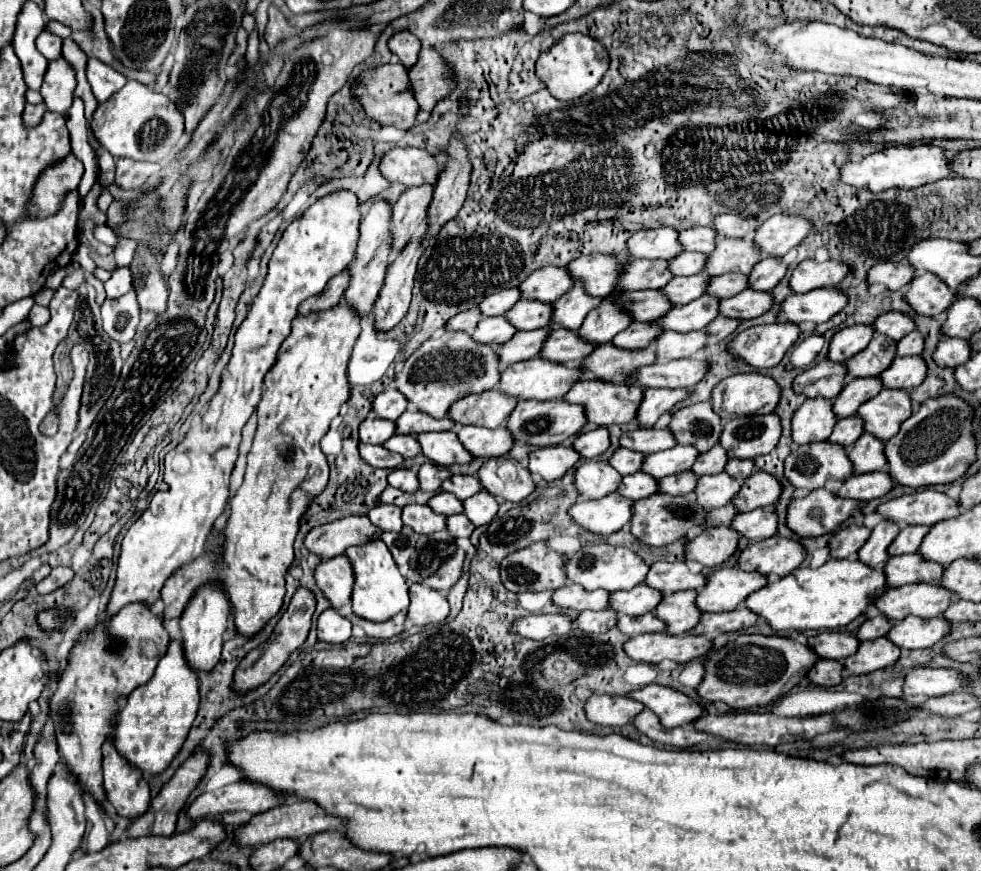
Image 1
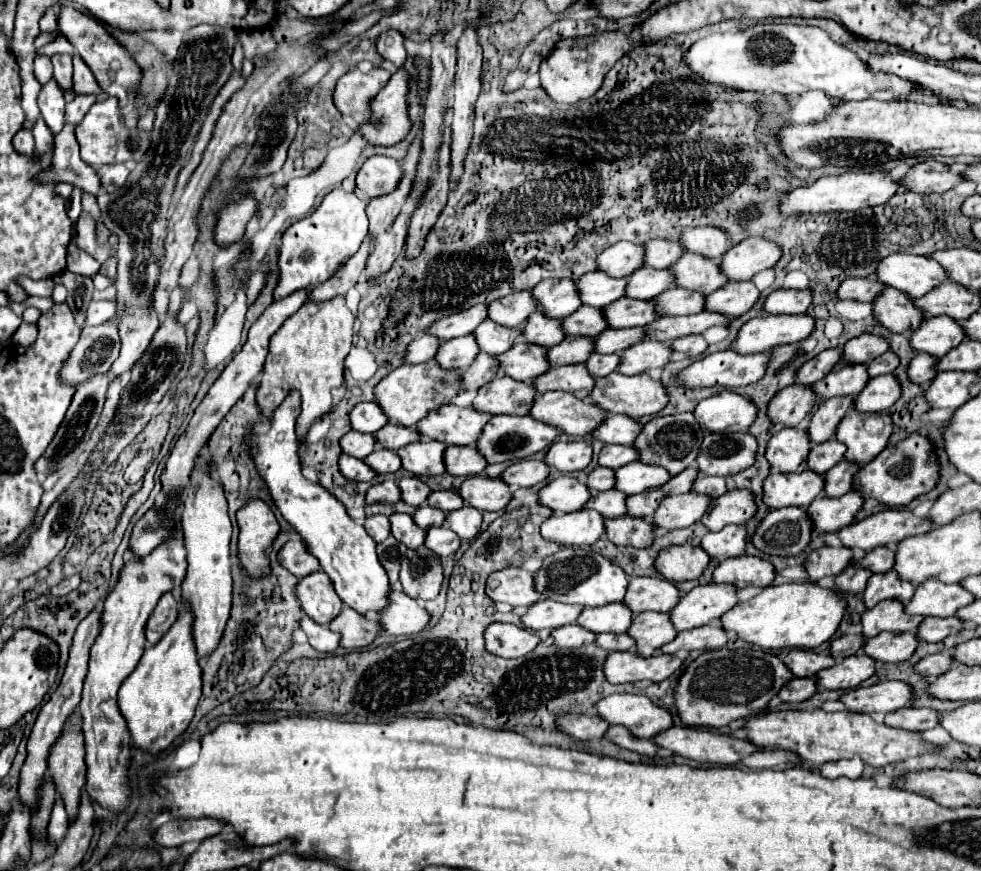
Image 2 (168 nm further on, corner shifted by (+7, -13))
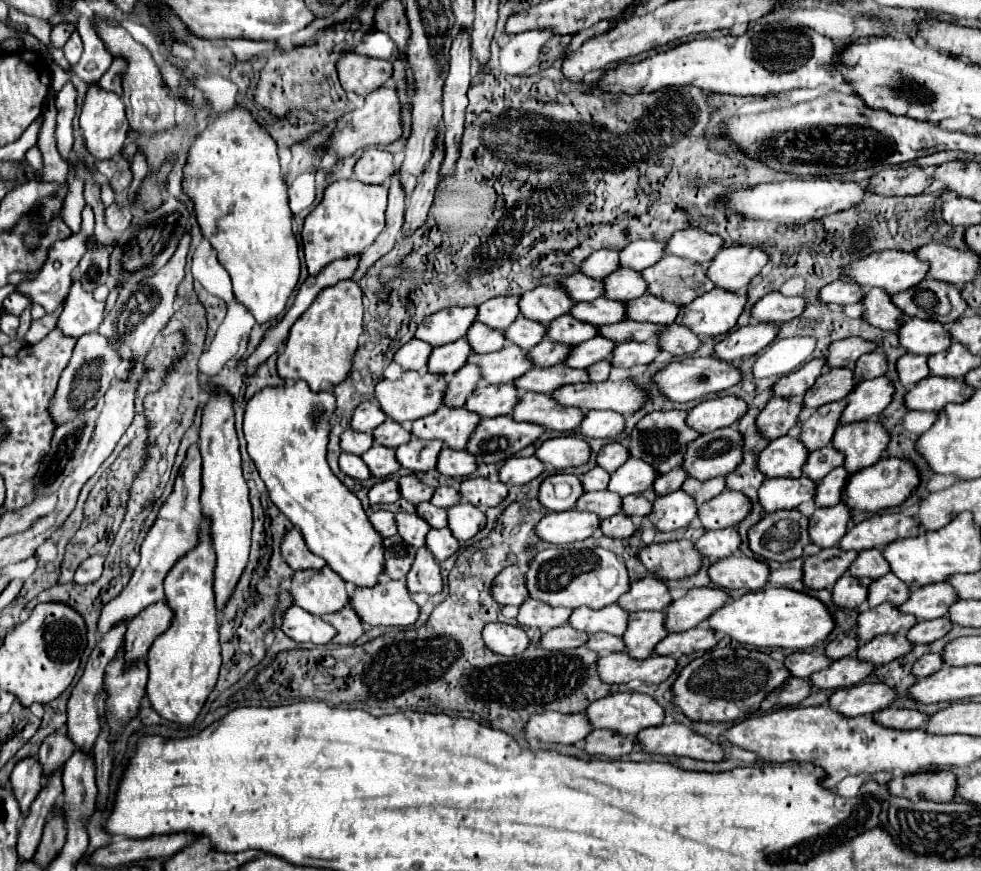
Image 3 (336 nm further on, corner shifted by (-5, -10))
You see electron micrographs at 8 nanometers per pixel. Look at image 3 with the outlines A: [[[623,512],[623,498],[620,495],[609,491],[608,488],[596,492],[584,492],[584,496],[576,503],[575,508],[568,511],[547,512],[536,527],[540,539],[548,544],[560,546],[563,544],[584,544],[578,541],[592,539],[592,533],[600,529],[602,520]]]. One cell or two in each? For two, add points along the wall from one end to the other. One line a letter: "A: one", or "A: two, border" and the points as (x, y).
A: two, border (574, 508), (595, 512), (602, 519)

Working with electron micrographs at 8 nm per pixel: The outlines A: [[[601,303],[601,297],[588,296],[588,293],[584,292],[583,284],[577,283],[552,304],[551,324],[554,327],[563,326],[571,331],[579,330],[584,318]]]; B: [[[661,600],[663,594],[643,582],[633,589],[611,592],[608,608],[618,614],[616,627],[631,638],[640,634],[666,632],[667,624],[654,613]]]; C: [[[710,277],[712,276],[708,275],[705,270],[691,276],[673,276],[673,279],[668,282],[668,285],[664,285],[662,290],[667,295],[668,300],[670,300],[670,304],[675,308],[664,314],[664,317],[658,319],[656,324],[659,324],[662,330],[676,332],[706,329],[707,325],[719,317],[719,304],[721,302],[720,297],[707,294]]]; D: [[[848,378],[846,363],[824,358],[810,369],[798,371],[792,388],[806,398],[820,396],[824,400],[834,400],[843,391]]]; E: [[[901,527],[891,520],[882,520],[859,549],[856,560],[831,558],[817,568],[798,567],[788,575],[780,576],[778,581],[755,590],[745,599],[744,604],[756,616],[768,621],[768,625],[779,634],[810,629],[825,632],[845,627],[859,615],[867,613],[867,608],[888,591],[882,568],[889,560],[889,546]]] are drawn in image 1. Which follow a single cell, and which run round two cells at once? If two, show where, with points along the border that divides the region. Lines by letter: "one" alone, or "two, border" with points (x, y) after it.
A: one
B: two, border (653, 612), (645, 612), (639, 615), (618, 614)
C: two, border (706, 294), (690, 301), (675, 307)
D: one
E: two, border (857, 560), (868, 564), (872, 568), (879, 568), (881, 570)

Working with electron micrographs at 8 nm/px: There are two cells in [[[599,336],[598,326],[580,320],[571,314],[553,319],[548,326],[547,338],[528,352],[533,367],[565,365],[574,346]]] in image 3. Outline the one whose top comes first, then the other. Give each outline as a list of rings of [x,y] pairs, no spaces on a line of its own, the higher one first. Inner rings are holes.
[[[571,314],[561,315],[553,319],[548,326],[547,338],[567,345],[580,345],[588,339],[599,336],[598,326],[580,320]]]
[[[544,338],[536,347],[528,352],[528,357],[533,367],[552,367],[559,364],[565,365],[574,345],[558,343],[549,338]]]

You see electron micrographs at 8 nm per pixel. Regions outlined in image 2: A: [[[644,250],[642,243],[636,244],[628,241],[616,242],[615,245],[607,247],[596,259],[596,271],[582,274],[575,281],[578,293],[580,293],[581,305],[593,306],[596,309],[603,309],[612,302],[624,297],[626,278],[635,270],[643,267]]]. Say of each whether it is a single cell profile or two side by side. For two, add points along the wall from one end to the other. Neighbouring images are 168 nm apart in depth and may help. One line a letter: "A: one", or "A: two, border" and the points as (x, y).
A: two, border (596, 271), (599, 270), (612, 277), (622, 277), (624, 279)

